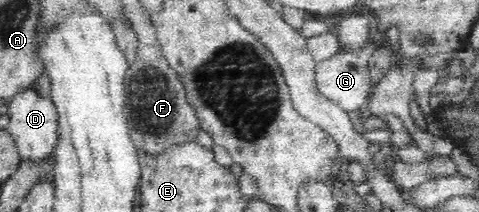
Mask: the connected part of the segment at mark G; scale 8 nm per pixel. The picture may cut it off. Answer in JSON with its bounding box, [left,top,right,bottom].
[315,44,376,112]

